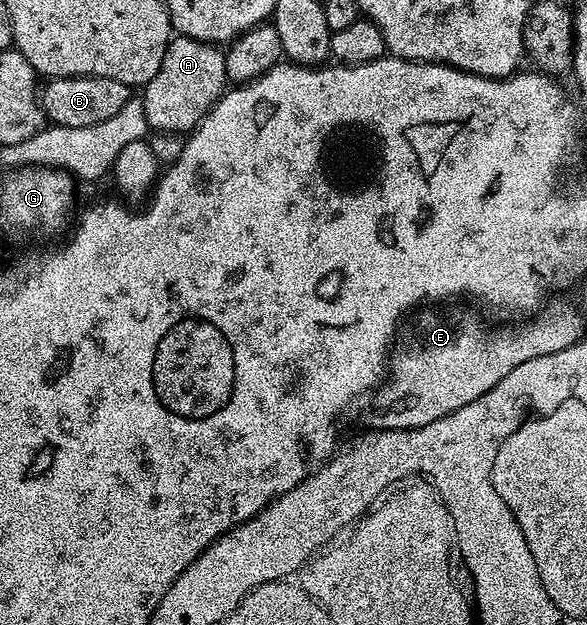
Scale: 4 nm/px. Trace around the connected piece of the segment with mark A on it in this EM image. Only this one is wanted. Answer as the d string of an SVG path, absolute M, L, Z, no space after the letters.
M171 36L170 45L164 51L164 63L160 63L160 71L156 71L156 75L140 93L149 128L154 131L159 129L162 133L182 133L181 135L193 131L228 88L225 62L226 54L217 45L209 45L207 41L197 41L191 37Z

